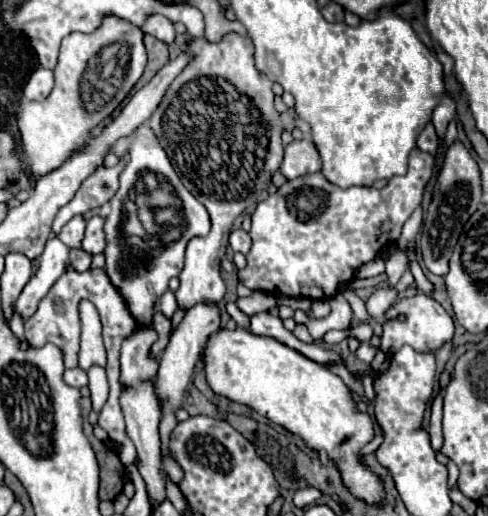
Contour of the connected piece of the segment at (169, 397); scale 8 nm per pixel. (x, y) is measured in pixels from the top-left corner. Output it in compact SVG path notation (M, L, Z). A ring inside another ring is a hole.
M204 300L204 302L198 302L194 304L192 308L188 308L184 320L178 324L178 328L174 330L172 338L170 338L170 344L166 346L162 358L160 358L160 368L158 368L158 382L156 382L156 394L160 398L164 398L164 406L162 406L162 420L160 420L160 440L162 440L162 466L164 470L168 472L168 476L178 484L180 482L180 466L168 456L168 436L172 432L172 428L176 426L176 418L174 418L174 412L178 410L180 406L180 400L182 400L182 394L184 394L184 388L186 384L190 382L192 378L192 372L194 372L194 366L196 362L200 360L200 352L208 340L208 336L212 332L216 332L220 328L220 306L218 302L210 302L210 300Z

